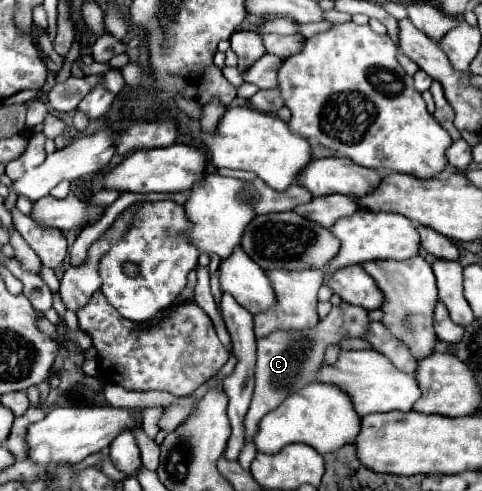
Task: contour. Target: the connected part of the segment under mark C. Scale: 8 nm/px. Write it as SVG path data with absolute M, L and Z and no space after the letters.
M351 304L333 306L325 320L319 320L313 328L307 330L275 330L263 338L257 338L257 362L255 362L255 392L251 400L251 408L245 416L245 446L239 454L239 462L245 470L255 458L253 436L259 430L261 418L275 410L289 394L313 384L323 366L323 356L327 346L339 346L343 338L363 338L369 330L369 312L365 308L357 308Z

